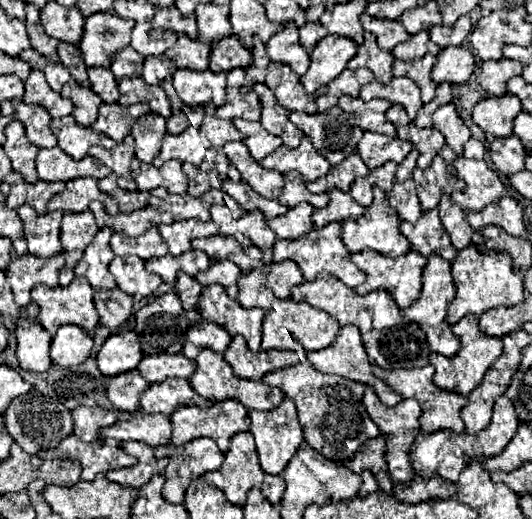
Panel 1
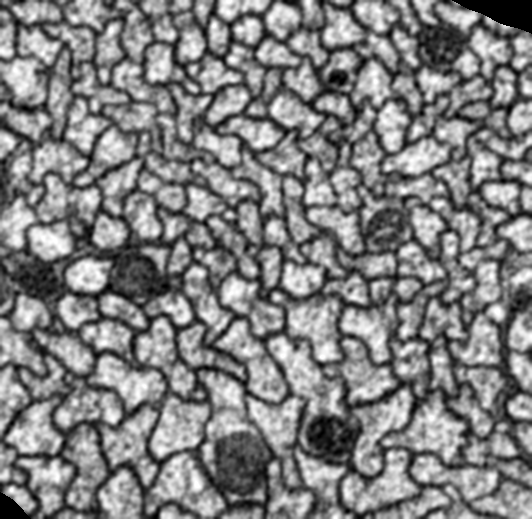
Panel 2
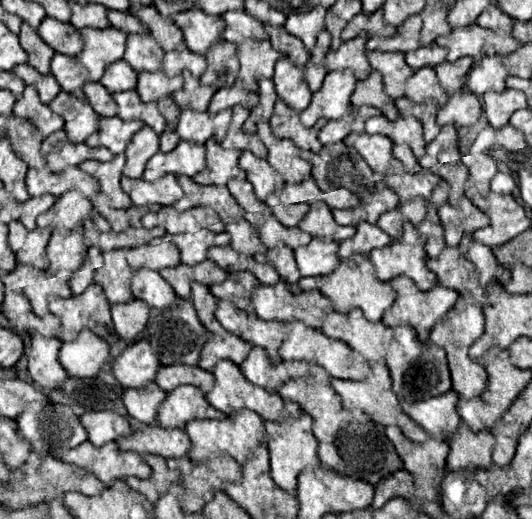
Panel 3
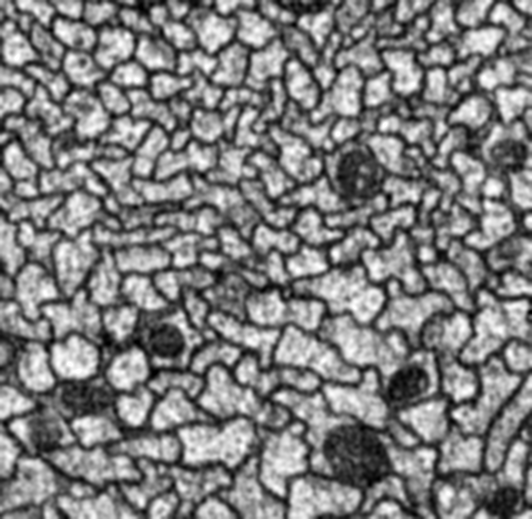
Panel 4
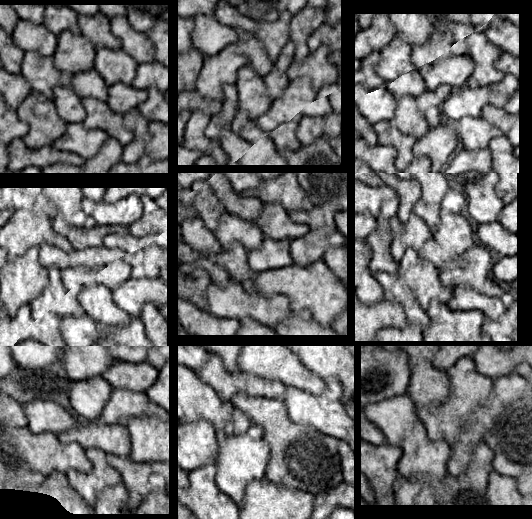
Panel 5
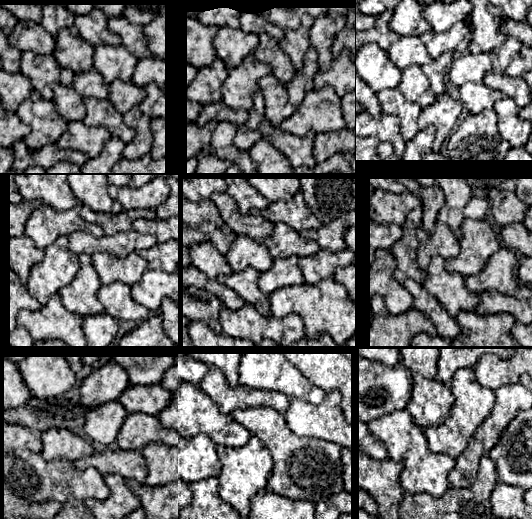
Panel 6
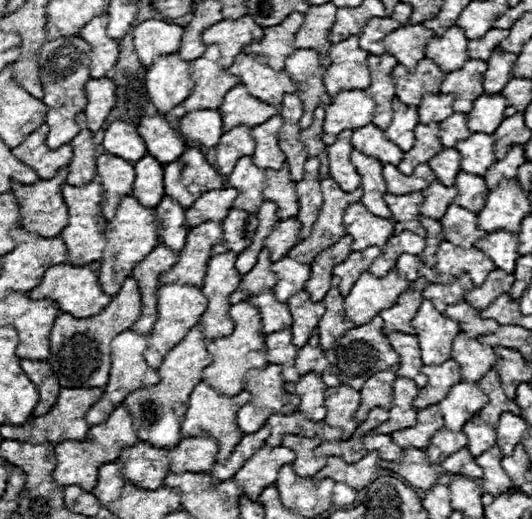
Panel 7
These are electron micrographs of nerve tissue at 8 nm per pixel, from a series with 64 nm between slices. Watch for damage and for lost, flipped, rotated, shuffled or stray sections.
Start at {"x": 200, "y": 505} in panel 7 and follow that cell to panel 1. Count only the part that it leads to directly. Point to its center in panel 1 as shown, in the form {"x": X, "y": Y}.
{"x": 486, "y": 280}

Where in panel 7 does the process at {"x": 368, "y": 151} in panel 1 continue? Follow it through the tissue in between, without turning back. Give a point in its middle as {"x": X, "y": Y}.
{"x": 339, "y": 404}

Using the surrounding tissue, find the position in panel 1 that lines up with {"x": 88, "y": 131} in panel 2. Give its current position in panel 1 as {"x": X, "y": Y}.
{"x": 45, "y": 234}

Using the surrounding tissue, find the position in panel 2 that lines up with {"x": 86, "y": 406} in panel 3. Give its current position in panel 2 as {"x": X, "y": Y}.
{"x": 25, "y": 287}

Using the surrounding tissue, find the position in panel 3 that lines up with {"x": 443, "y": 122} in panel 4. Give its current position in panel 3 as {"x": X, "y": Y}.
{"x": 432, "y": 125}

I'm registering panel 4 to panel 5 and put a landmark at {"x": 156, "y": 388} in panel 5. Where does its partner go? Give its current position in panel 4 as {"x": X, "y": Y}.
{"x": 203, "y": 396}

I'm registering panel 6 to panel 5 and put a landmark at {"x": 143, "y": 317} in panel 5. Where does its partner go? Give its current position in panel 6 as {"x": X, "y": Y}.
{"x": 161, "y": 310}

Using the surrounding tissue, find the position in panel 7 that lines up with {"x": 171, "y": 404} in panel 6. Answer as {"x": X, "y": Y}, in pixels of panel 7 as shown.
{"x": 144, "y": 206}

